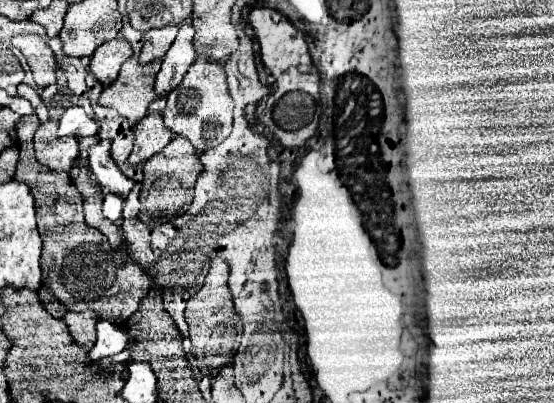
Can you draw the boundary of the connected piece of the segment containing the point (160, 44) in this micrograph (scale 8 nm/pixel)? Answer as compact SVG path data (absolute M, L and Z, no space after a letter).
M166 26L166 28L158 28L158 30L150 30L146 34L146 42L142 46L142 52L138 56L138 62L154 62L154 60L162 60L168 52L168 48L172 46L174 38L178 34L178 26Z

